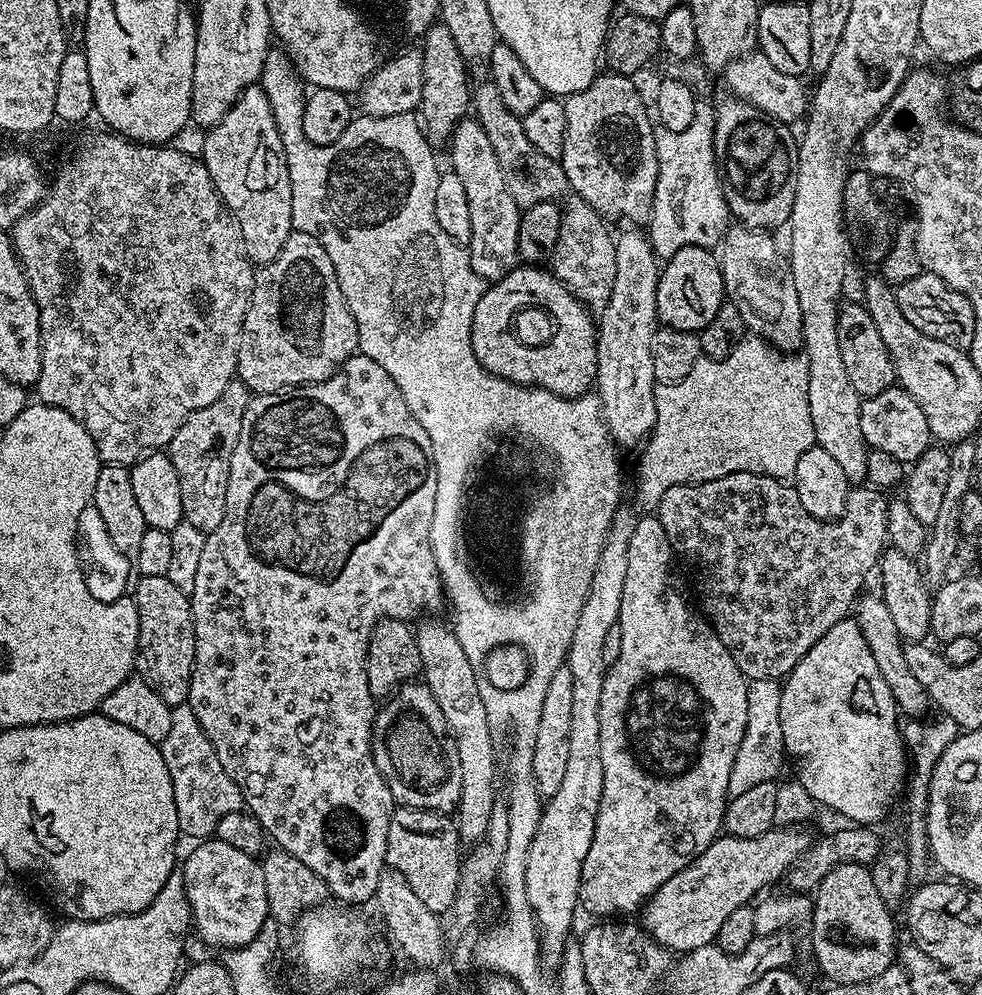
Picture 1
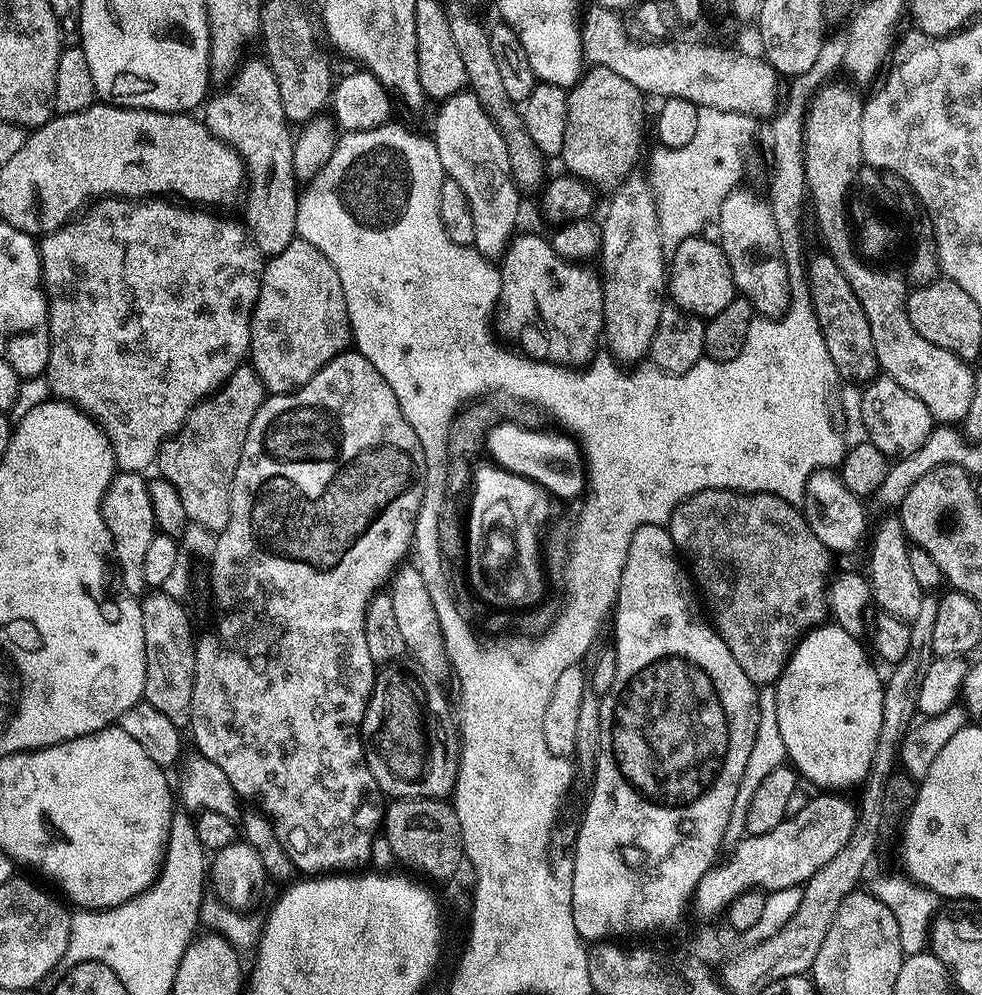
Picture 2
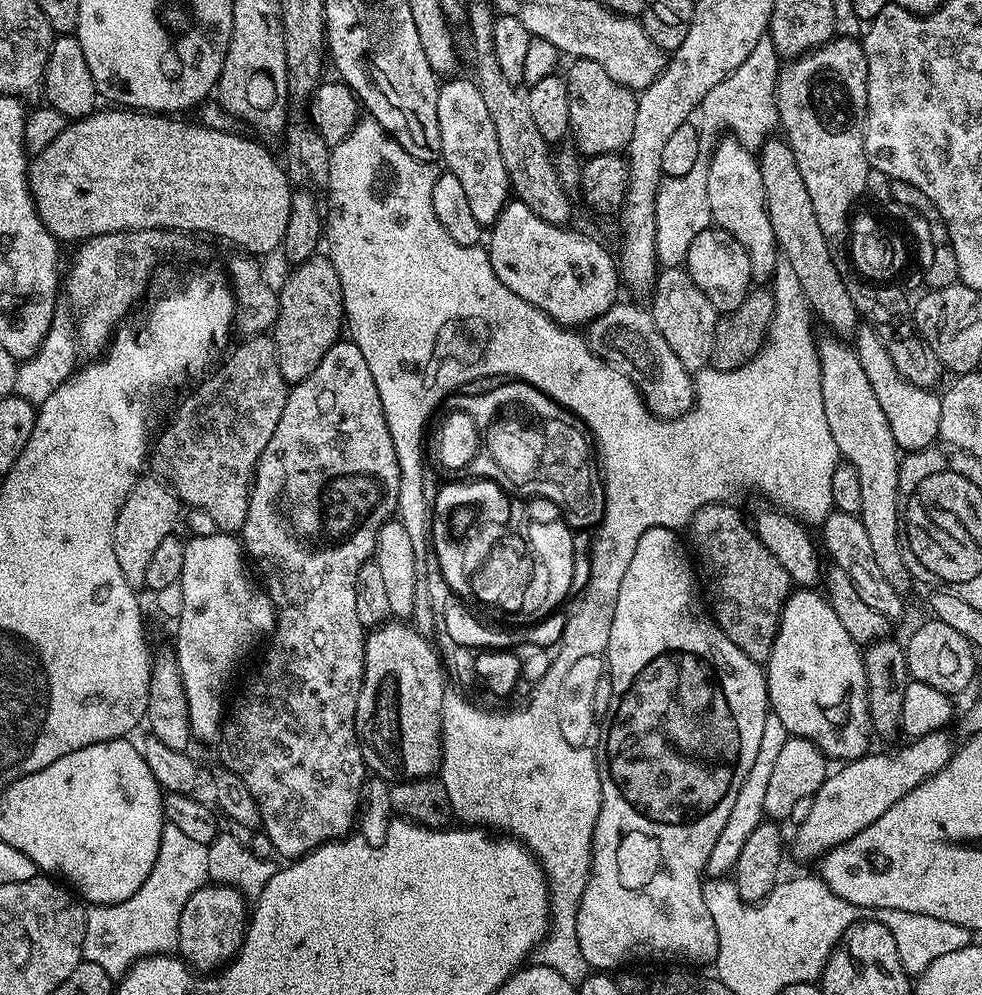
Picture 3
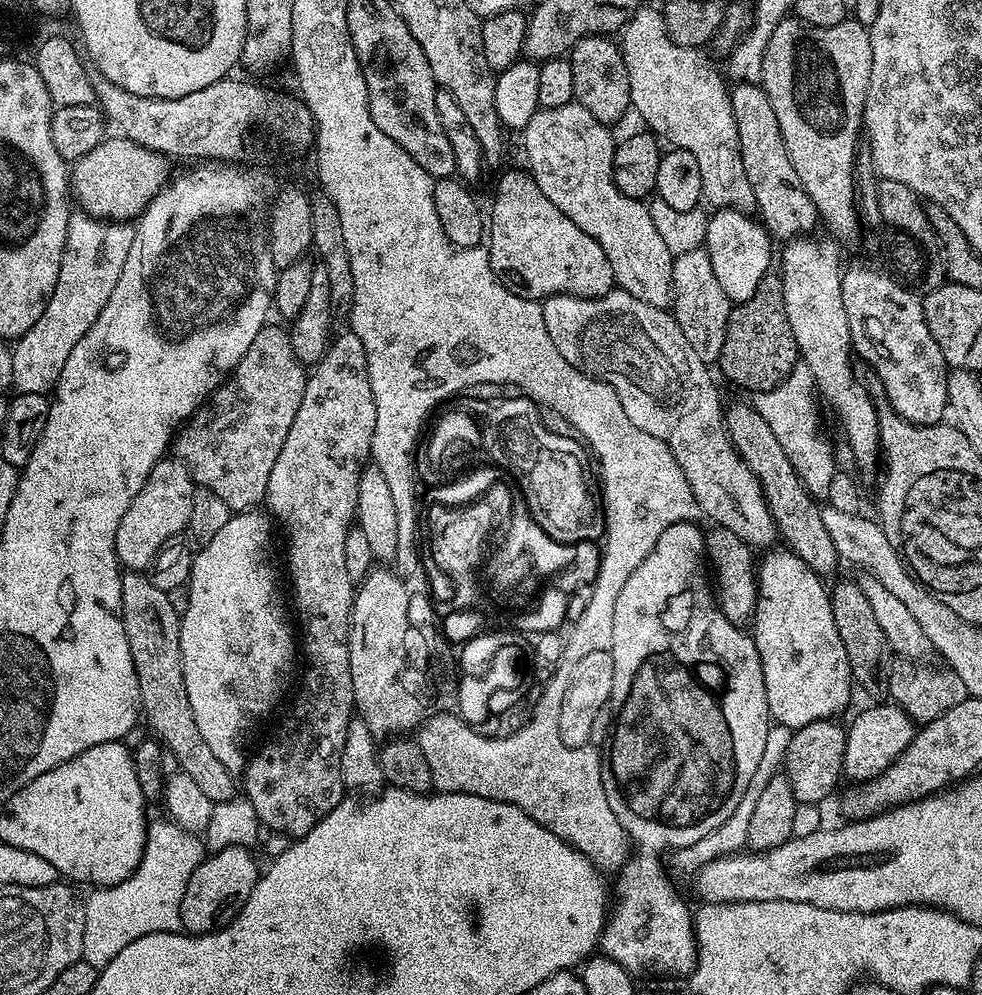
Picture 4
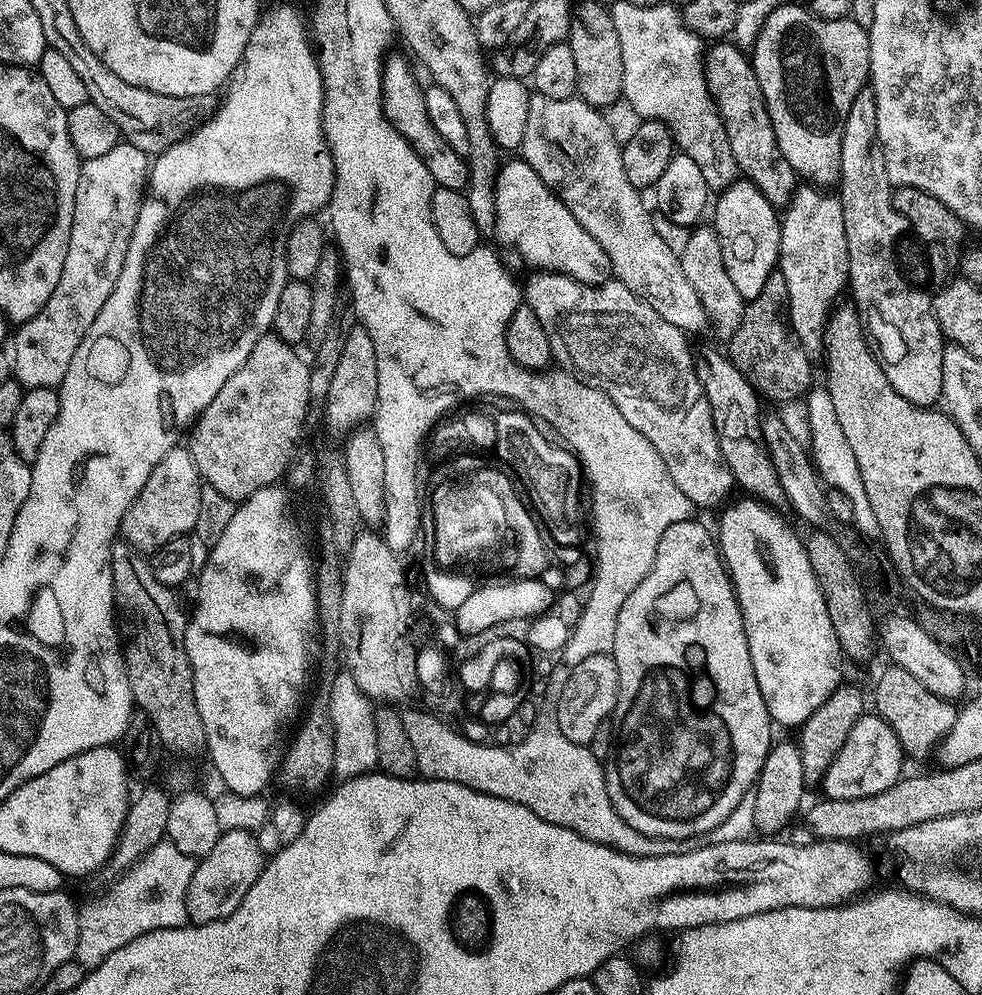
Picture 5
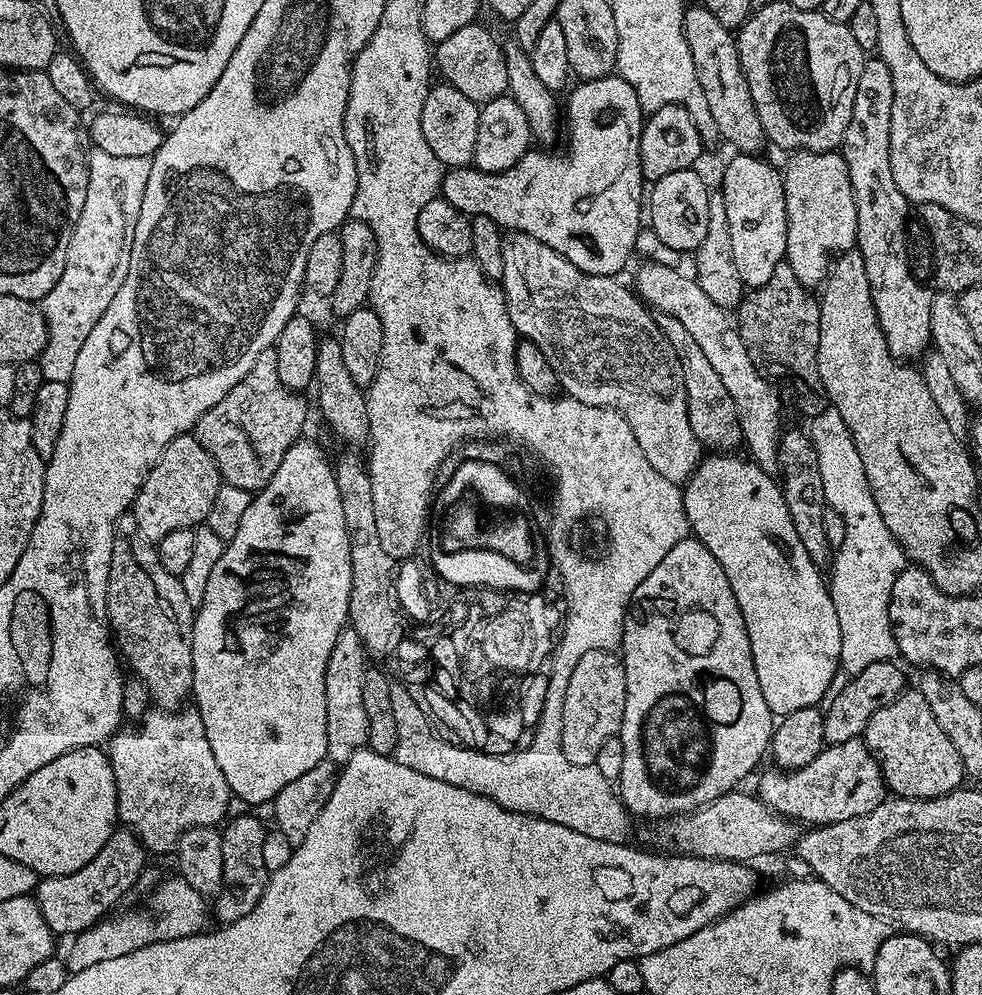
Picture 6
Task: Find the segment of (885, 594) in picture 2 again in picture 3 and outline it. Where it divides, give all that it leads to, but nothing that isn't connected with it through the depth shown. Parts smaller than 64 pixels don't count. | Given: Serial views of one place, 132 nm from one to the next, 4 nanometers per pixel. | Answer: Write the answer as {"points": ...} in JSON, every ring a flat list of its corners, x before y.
{"points":[[831,334,825,335,816,345,820,369,822,370,822,406,826,406,826,426,830,426,830,434,834,434,834,446,838,446,841,457,858,470,858,486,862,490,862,510,859,518,862,526,866,526,866,534,870,538,870,546,878,566,882,566,882,574,886,574,886,582,897,590,904,590,910,583,908,567,902,558,900,549,900,519,898,518,898,474,900,473,901,453,894,442,894,434,890,434,890,422,886,422,886,414,870,387,870,381,862,370,862,362,858,362,855,347,848,348,843,339]]}

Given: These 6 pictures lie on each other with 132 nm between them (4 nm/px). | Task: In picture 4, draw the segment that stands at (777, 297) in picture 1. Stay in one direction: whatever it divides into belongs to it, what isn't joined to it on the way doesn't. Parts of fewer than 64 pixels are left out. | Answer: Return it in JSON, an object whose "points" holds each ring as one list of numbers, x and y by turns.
{"points":[[638,7,619,33,618,43,630,78,634,112,657,137,668,139,671,147,694,154,702,178,703,199,709,200,716,210,751,209,756,199,750,190,750,178,746,178,746,166,742,166,738,126,734,126,732,98,729,89,724,89,722,72,720,77,701,49,678,46,670,39,664,29,664,13,657,9,655,12]]}

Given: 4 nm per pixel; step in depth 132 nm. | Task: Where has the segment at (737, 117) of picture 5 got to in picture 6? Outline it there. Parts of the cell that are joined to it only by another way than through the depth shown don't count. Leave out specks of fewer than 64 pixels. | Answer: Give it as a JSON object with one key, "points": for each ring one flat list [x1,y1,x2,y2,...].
{"points":[[703,6,685,7,684,37,690,46,690,58,694,58,694,70,710,105,710,115,720,131,723,143,733,144,740,154,763,153,766,137,764,127,754,110,754,98,750,98,750,86,746,86,746,74,742,70,740,55,736,49,736,36,726,26,712,17]]}

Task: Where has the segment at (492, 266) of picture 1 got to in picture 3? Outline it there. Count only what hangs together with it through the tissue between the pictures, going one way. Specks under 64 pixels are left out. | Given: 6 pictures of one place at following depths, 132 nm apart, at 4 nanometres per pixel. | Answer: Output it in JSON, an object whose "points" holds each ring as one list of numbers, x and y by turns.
{"points":[[448,78,438,90,438,130,442,138,440,156,443,167,458,178,470,210,482,226,491,226,502,214,510,199,510,185,506,174,506,162,502,162,502,150,498,150,496,123,486,111,486,101,475,79]]}

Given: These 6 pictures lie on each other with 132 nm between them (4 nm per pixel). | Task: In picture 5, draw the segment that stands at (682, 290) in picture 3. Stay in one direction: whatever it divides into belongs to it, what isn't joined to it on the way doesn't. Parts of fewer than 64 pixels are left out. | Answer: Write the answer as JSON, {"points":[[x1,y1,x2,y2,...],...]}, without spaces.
{"points":[[696,226,689,231,686,247,678,254,682,274,686,274,686,279,690,281,690,286,694,286,698,298,702,298,702,306,714,327,714,332,716,328,718,335,730,338,738,330,738,326,742,326,746,301,742,298,742,294,738,294,730,274,726,274,726,262,722,258,722,242,718,242,715,227,704,227]]}

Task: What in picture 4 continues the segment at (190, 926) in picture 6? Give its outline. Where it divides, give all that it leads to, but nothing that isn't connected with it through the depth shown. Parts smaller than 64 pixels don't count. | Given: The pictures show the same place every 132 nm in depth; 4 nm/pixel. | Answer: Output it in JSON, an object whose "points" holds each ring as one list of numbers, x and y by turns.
{"points":[[167,818,152,820,148,826,148,841,144,843,142,862,126,878,108,888,91,889,84,905,83,960,96,969,108,965,134,938,155,932,178,932,182,894,190,874,204,861,206,845,199,835,182,830]]}

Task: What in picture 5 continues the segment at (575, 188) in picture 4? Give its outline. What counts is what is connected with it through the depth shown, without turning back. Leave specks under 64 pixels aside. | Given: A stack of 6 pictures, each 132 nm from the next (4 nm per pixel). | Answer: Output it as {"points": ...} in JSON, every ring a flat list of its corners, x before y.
{"points":[[576,96,565,100,553,100,549,103,554,118,536,118,530,116,526,120,526,134,522,134,519,155,546,182,546,186,564,203,566,210,578,218,578,222,606,250,606,258,610,258,610,266,615,279,626,286,626,290,634,293,642,302,646,302,670,326,678,326,685,334,704,332,710,328,706,310,702,306,702,298,698,298,694,286,682,274,679,255,662,242,658,230,654,230,653,213,644,205,641,189,630,186,630,178,626,178,626,169,622,167,622,144,612,133,610,125,604,121,605,113,599,108,591,108,588,103]]}

